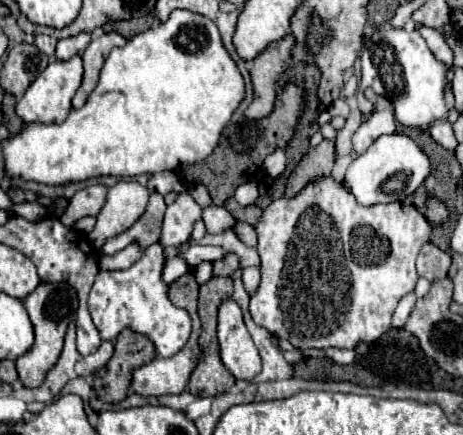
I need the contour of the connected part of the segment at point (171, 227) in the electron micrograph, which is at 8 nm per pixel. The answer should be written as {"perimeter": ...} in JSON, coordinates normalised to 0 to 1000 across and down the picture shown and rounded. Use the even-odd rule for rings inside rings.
{"perimeter":[[[391,444],[378,467],[369,467],[352,499],[352,531],[343,559],[352,568],[387,568],[413,549],[417,513],[434,503],[434,476],[417,462],[408,444]]]}

